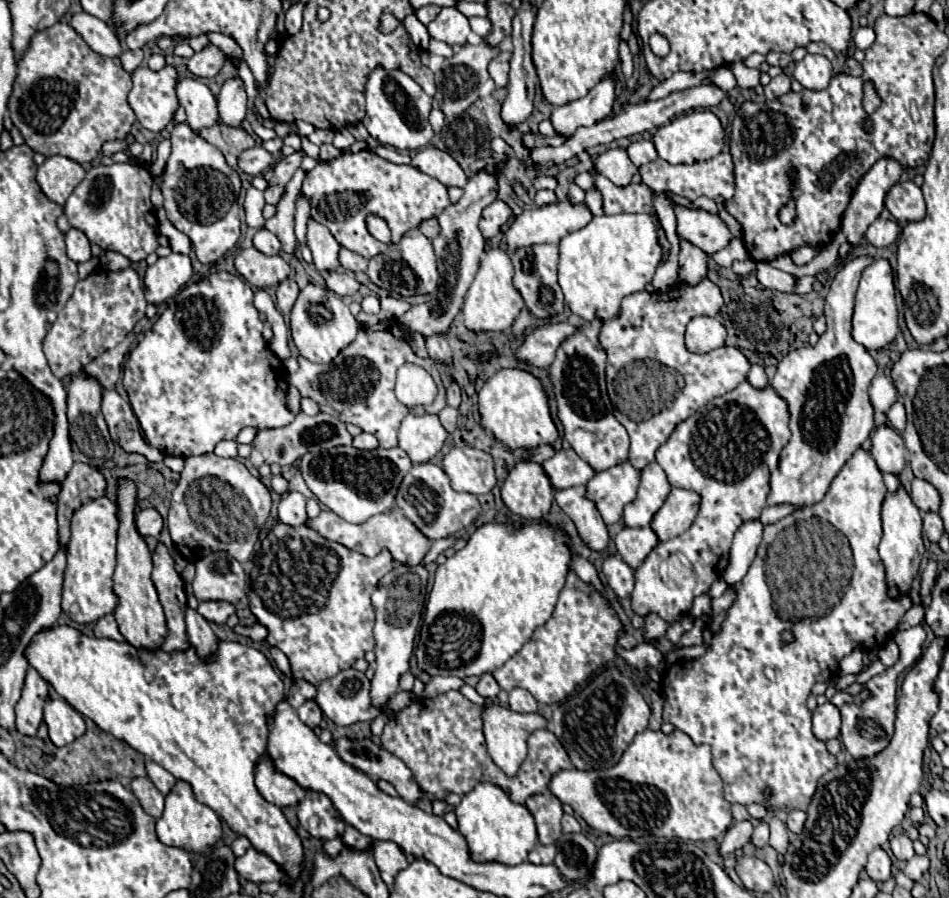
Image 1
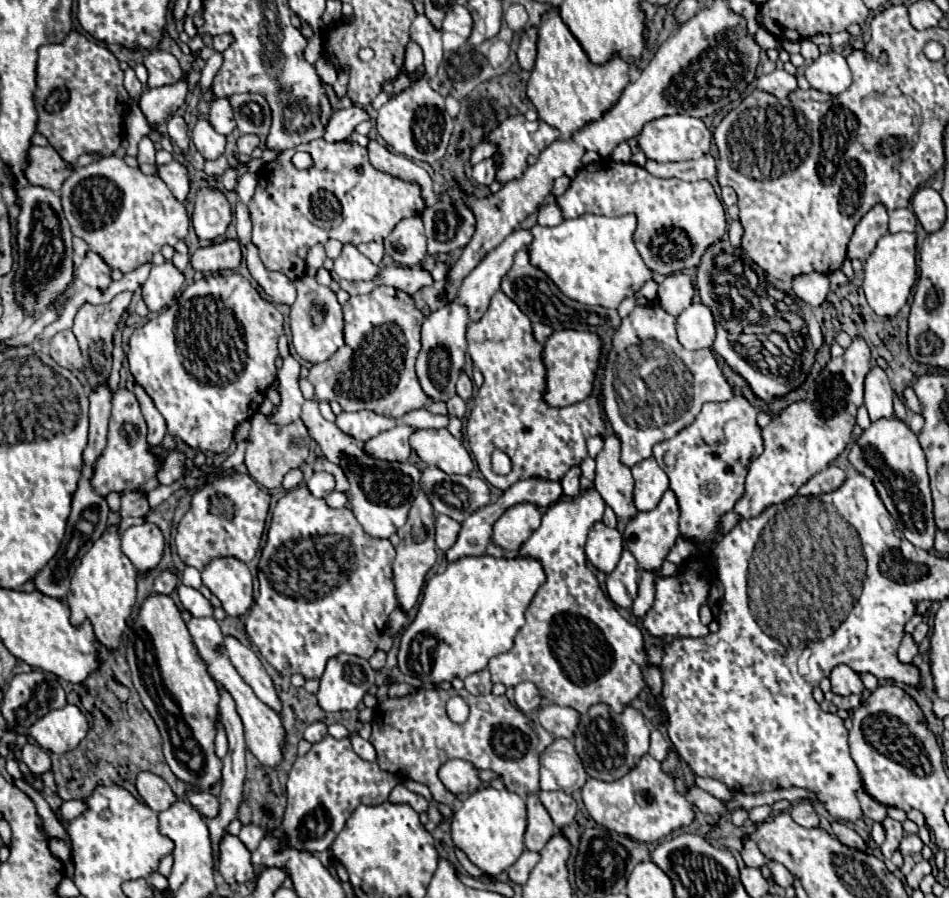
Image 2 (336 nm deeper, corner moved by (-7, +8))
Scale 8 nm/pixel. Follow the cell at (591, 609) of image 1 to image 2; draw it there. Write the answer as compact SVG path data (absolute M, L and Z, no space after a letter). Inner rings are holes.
M588 489L586 493L580 493L576 499L562 499L562 501L558 501L558 503L554 503L554 505L548 507L548 511L542 515L542 525L540 525L540 527L530 535L530 539L520 547L518 557L530 557L530 559L538 559L538 561L542 563L542 569L544 569L544 573L546 573L546 583L542 583L542 585L538 587L534 599L530 601L530 605L528 605L528 609L526 609L526 615L524 615L524 617L526 617L526 623L524 623L524 627L518 631L512 649L490 659L488 671L490 671L490 675L492 675L492 683L504 683L506 687L516 687L516 685L522 683L522 681L530 681L530 683L534 683L534 685L538 687L538 691L540 691L542 697L546 697L546 699L552 701L552 703L572 707L572 709L576 709L578 713L586 713L592 705L598 705L598 703L608 705L614 713L622 713L622 711L640 695L640 691L644 689L642 665L648 663L648 657L646 657L646 649L644 649L642 631L640 631L636 625L630 625L630 623L618 613L616 605L602 593L602 589L600 589L600 585L598 585L598 579L596 579L594 573L586 567L586 553L582 551L582 549L584 549L584 543L586 543L588 529L590 529L596 521L602 521L604 507L606 507L606 505L604 505L604 501L602 501L602 497L600 497L600 493L598 493L596 489Z

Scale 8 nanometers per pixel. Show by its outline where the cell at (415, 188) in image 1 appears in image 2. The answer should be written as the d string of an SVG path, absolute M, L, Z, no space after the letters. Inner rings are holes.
M316 139L316 141L310 141L310 143L306 143L306 145L300 145L300 147L298 147L298 149L294 149L294 151L292 151L292 149L286 149L286 151L282 151L282 153L280 153L280 155L278 155L278 157L276 157L276 159L274 159L274 161L270 161L270 163L266 163L266 165L264 165L264 167L260 167L260 171L258 171L258 185L256 185L256 191L254 191L254 195L252 195L252 199L250 199L250 203L248 203L248 209L250 209L250 219L252 219L252 227L254 227L254 229L252 229L252 243L254 243L254 245L256 245L256 247L258 247L258 255L260 255L260 259L262 259L262 263L264 263L264 267L266 267L266 269L268 269L268 271L280 271L280 273L284 273L284 275L286 275L286 277L288 277L288 279L292 279L292 281L296 281L296 279L300 279L300 277L302 277L302 275L304 275L304 273L306 273L306 257L302 257L302 255L306 255L306 253L308 253L308 249L310 249L310 247L312 247L312 245L314 245L314 243L318 243L318 229L326 229L326 231L328 231L328 237L330 237L330 239L338 239L338 241L342 241L342 243L352 243L352 245L360 245L360 243L370 243L370 241L376 241L376 243L382 243L382 241L384 241L384 239L386 239L386 237L388 237L388 235L390 235L390 231L392 231L392 229L394 229L394 227L396 227L396 223L398 223L398 221L402 221L402 219L404 219L404 217L418 217L418 215L420 215L420 213L422 213L422 211L424 211L424 209L426 209L426 205L424 205L424 201L422 201L422 195L420 195L420 189L418 189L418 185L412 185L412 183L406 183L406 181L402 181L402 179L396 179L396 177L390 177L390 175L386 175L386 173L382 173L382 171L378 171L378 169L374 169L374 167L372 167L372 165L370 165L370 161L368 161L368 151L366 151L366 147L360 147L360 145L358 145L358 143L348 143L348 141L338 141L338 143L330 143L330 141L324 141L324 139ZM294 151L306 151L306 153L310 153L310 155L312 155L312 157L314 157L314 167L312 167L312 169L306 169L306 171L300 171L300 169L296 169L296 167L294 167L294 165L292 165L292 161L290 161L290 159L292 159L292 155L294 155ZM356 167L362 167L362 169L364 169L364 173L358 173L358 171L356 171Z

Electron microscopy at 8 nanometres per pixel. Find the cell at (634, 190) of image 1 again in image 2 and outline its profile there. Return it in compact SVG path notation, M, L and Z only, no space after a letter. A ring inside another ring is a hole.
M612 159L584 165L572 179L570 187L556 197L556 205L564 219L574 219L586 213L604 217L636 215L638 225L634 231L634 245L646 267L664 277L694 269L702 253L726 233L724 205L710 181L688 183L680 179L660 179L650 175L644 167L634 163L614 163Z

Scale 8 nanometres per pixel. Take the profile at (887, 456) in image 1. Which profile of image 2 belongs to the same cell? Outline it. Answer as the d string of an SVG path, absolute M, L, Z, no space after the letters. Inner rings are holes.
M872 367L864 379L864 405L870 413L870 419L876 421L878 417L892 417L892 385L882 367Z

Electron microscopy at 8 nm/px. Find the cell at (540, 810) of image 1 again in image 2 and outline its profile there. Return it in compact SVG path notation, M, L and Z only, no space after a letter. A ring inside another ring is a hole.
M536 793L528 795L526 807L528 807L528 827L524 833L524 847L528 851L540 851L546 845L546 841L554 835L554 823L550 821L546 809L542 809L542 803L538 801Z

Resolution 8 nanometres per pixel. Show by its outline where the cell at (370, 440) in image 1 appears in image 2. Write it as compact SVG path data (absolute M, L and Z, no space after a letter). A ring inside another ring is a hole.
M354 411L354 413L340 413L336 417L336 425L358 443L366 443L368 439L376 437L378 433L392 429L398 425L398 419L390 419L378 415L374 411Z

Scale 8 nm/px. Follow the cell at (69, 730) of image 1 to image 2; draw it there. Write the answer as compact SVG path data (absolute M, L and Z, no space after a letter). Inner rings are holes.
M66 705L62 709L46 713L28 729L28 735L42 749L58 755L78 747L78 743L86 737L86 733L88 721L76 705Z

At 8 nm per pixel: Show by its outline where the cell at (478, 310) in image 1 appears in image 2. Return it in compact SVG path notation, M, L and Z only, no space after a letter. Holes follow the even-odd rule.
M502 291L492 297L486 317L480 321L482 341L478 341L478 323L468 325L466 339L474 367L484 375L484 383L474 395L474 409L466 427L466 439L480 473L490 485L502 491L510 489L520 479L560 481L570 467L580 465L588 457L586 441L602 435L606 429L598 397L590 395L580 403L560 409L550 407L544 401L544 347L534 339L530 319ZM494 449L500 449L510 457L512 471L508 475L496 475L492 471L490 457Z

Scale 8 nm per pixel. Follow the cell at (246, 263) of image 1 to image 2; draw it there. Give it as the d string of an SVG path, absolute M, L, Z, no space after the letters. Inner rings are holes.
M226 239L222 243L198 247L190 257L190 265L196 271L224 271L236 269L240 265L240 259L240 243L234 239Z

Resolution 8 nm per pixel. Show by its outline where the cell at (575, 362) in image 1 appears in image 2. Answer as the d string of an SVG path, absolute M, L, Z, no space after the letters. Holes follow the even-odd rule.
M604 437L604 449L596 457L596 491L618 519L632 519L638 509L632 501L634 479L626 465L620 463L620 441Z

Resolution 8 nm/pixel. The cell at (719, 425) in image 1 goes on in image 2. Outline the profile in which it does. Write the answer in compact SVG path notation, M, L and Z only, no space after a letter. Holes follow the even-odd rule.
M732 397L730 401L724 403L706 403L692 425L684 427L676 437L654 445L654 459L668 475L670 489L678 499L680 533L686 539L690 541L714 539L720 517L732 511L738 497L742 497L748 465L752 457L758 457L762 453L762 435L760 435L760 427L756 425L756 415L758 411L744 397Z

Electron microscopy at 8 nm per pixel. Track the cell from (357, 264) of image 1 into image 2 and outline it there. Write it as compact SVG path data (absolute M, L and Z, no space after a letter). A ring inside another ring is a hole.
M362 243L362 245L358 245L358 249L360 249L362 255L366 255L366 257L368 257L370 261L374 261L376 265L382 263L384 245L380 245L380 243Z

